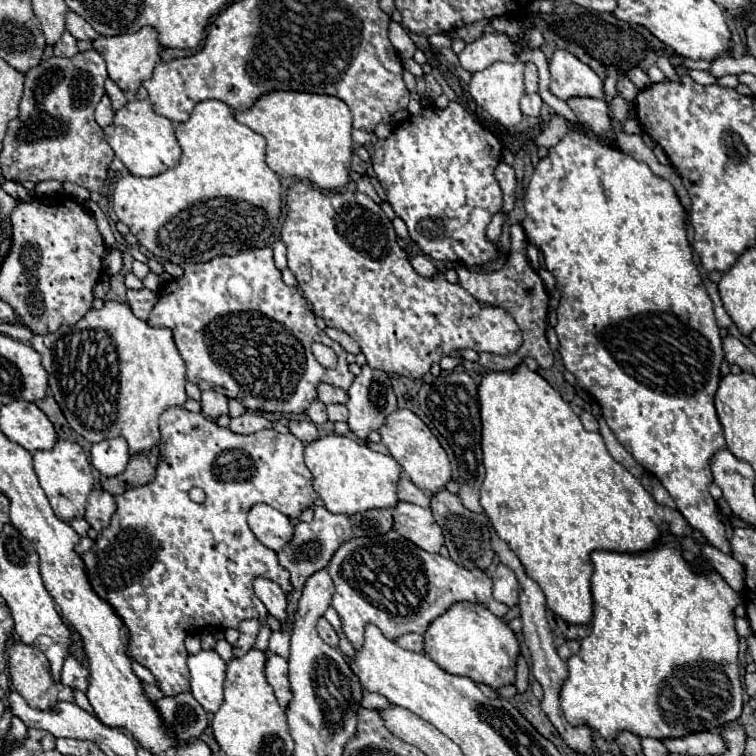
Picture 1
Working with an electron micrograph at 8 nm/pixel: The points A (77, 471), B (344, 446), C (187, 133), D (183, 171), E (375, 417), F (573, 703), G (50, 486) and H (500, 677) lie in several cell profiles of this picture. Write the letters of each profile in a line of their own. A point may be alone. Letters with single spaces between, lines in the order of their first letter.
A G
B
C D
E
F
H

